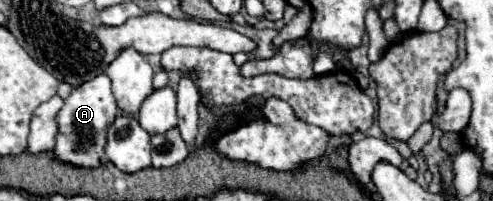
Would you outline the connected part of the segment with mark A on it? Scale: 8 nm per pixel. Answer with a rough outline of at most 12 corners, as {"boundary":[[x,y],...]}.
{"boundary":[[102,73],[56,115],[54,157],[98,169],[118,117]]}

